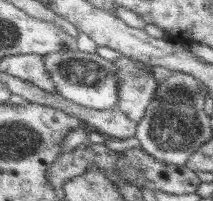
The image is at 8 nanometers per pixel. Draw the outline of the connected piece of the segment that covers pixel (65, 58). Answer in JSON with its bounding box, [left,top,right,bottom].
[45,49,121,111]

